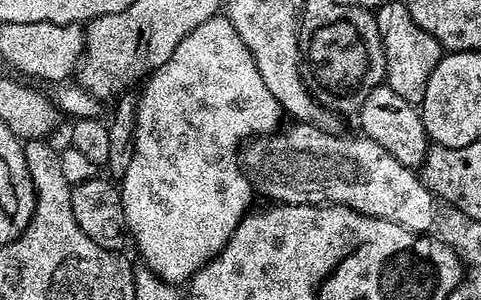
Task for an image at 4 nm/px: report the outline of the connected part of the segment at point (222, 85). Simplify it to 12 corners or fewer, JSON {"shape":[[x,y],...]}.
{"shape":[[227,16],[136,99],[119,183],[143,265],[184,284],[254,187],[281,125]]}

